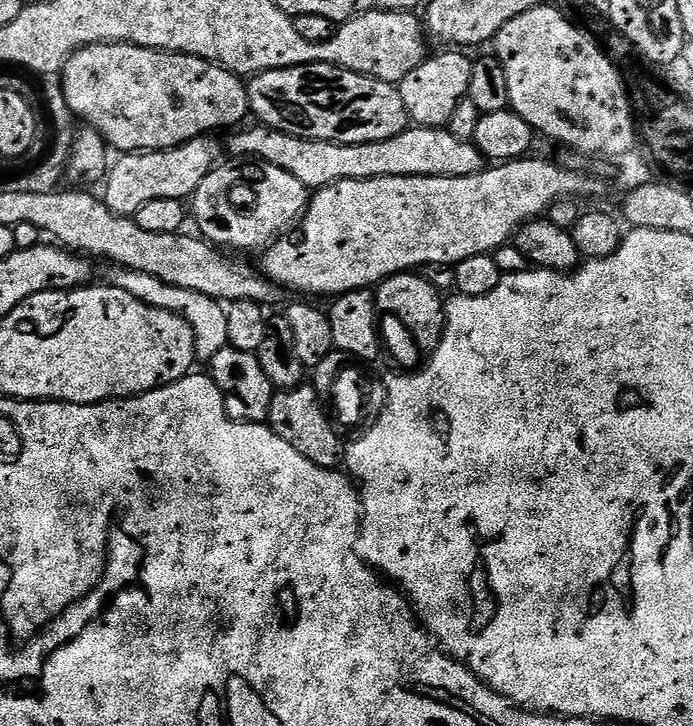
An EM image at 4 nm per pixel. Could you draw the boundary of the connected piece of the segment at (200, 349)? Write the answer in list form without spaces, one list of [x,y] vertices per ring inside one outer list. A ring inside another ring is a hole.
[[[120,270],[117,273],[116,280],[114,280],[115,287],[134,294],[134,298],[138,298],[158,310],[168,310],[181,316],[191,326],[194,330],[196,354],[201,361],[211,362],[214,354],[218,354],[218,350],[228,347],[226,308],[221,301],[210,298],[206,294],[198,294],[194,290],[182,290],[182,286],[170,286],[150,274],[129,272],[127,270]]]

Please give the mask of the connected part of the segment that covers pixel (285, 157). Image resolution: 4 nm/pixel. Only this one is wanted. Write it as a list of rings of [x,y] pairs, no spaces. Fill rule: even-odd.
[[[409,126],[394,138],[369,144],[307,140],[273,128],[255,127],[245,127],[240,130],[245,132],[232,134],[237,136],[229,138],[227,155],[232,158],[255,158],[282,166],[286,174],[294,174],[294,178],[298,178],[298,182],[305,184],[309,190],[319,190],[343,180],[369,180],[383,176],[469,176],[481,171],[486,164],[475,144],[458,142],[447,127]]]

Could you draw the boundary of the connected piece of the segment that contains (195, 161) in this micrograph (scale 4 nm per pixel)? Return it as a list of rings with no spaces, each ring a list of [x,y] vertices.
[[[211,139],[187,140],[177,148],[162,148],[147,152],[133,152],[119,157],[120,161],[111,165],[103,185],[102,199],[106,207],[119,216],[135,217],[146,202],[160,198],[174,198],[187,201],[202,186],[202,178],[210,174],[218,157],[212,153]]]

